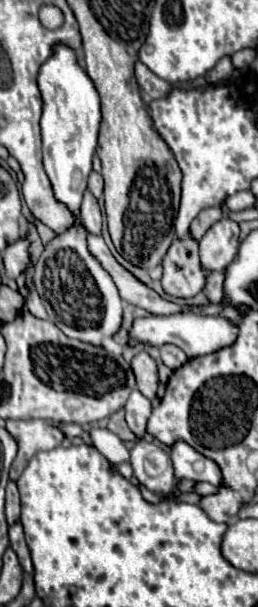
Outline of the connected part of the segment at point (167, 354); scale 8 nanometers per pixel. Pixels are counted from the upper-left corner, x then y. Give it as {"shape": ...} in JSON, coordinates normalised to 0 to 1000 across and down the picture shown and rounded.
{"shape":[[[640,567],[640,570],[624,570],[616,577],[624,577],[624,593],[632,593],[663,610],[686,610],[694,603],[709,603],[709,600],[733,593],[694,570],[655,570],[655,567]]]}

